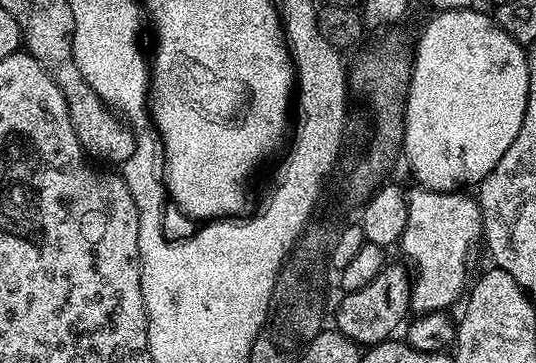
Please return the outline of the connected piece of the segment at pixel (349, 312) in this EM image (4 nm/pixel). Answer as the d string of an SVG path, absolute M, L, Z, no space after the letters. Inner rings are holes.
M387 265L363 289L355 289L340 297L341 304L337 307L336 330L342 331L347 338L358 345L372 345L386 342L389 335L401 322L406 322L405 314L410 314L409 292L411 290L411 275L404 266Z

